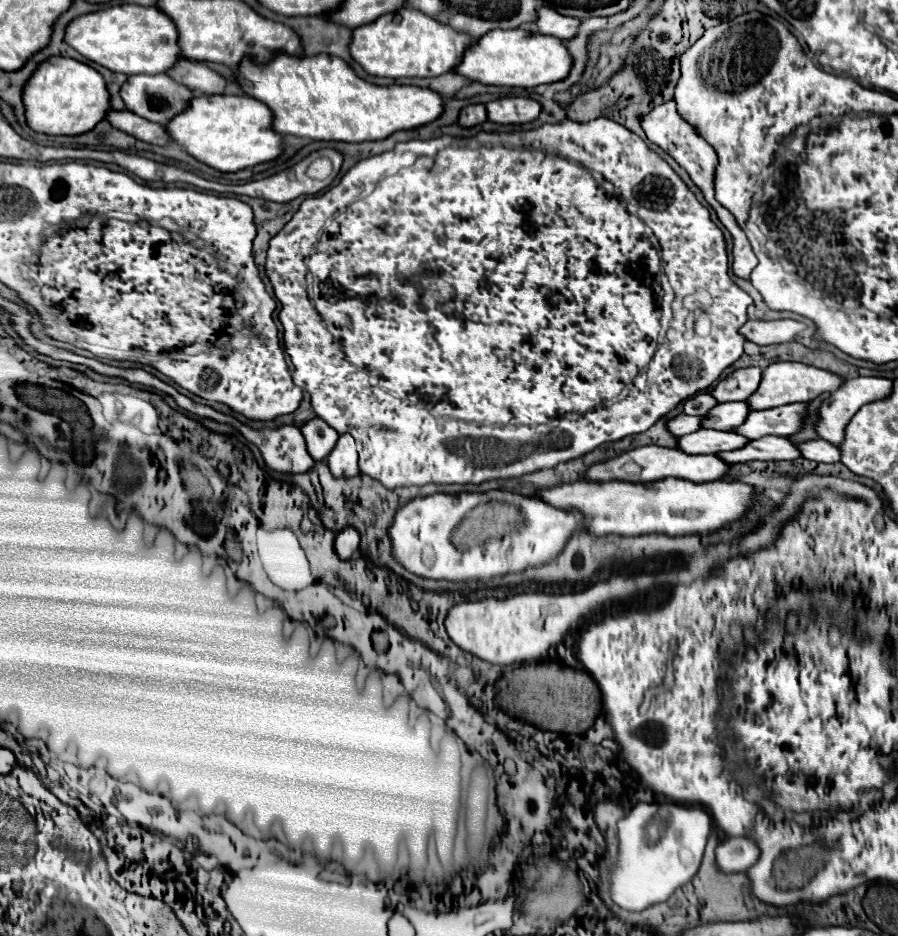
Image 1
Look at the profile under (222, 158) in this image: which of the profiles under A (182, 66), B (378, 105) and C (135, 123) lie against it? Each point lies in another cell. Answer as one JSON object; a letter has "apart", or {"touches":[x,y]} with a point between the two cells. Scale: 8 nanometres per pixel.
{"A":{"touches":[210,94]},"B":{"touches":[269,108]},"C":{"touches":[168,133]}}

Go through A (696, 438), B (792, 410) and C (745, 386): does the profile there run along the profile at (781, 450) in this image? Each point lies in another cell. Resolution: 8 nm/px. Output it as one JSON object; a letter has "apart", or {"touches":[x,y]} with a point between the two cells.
{"A":{"touches":[733,449]},"B":{"touches":[767,435]},"C":"apart"}

